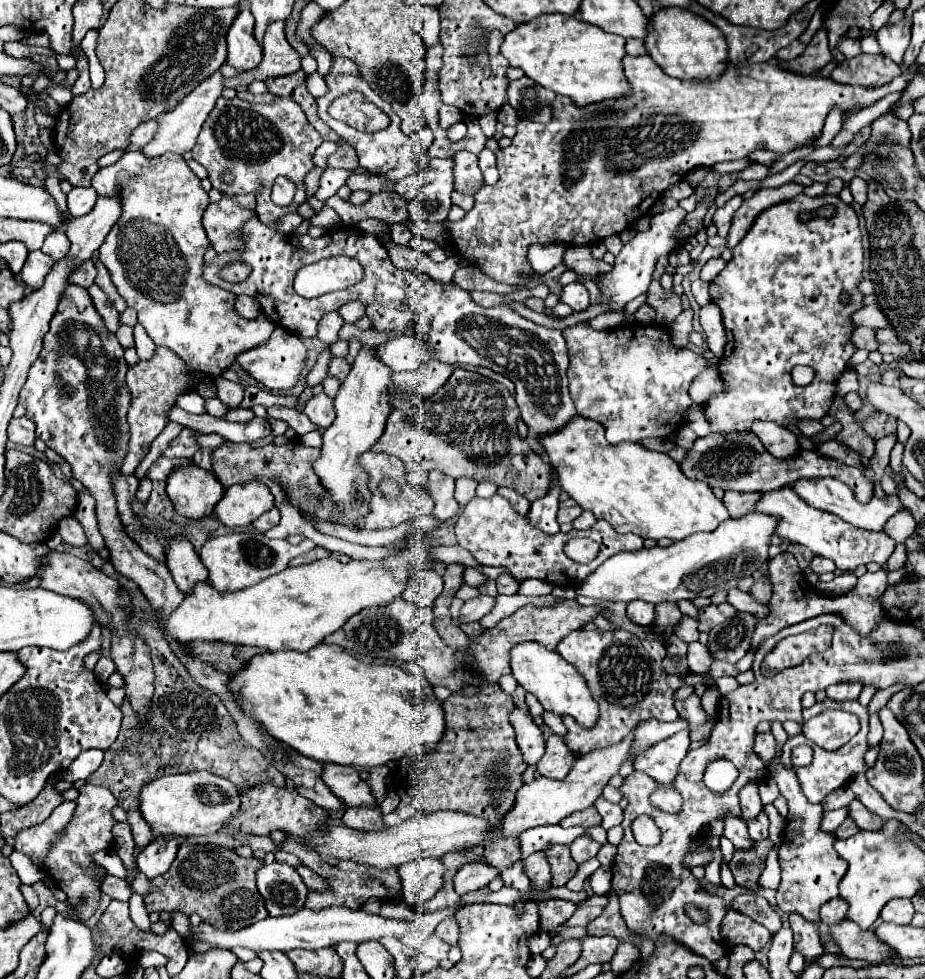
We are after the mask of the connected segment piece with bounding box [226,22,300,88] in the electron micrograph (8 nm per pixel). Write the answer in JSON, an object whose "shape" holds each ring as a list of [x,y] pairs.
{"shape":[[[284,22],[270,24],[264,34],[262,42],[262,62],[254,70],[246,70],[238,74],[236,78],[228,78],[226,86],[228,88],[238,88],[238,86],[248,86],[252,80],[266,80],[266,78],[276,78],[276,76],[286,76],[296,70],[300,70],[300,54],[288,44],[284,36]]]}

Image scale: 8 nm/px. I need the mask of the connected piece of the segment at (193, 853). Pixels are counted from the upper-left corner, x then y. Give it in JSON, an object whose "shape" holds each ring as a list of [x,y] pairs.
{"shape":[[[182,844],[176,860],[164,876],[152,880],[154,892],[144,898],[148,912],[174,912],[198,914],[202,920],[216,928],[240,930],[248,924],[264,920],[268,916],[264,898],[256,888],[256,872],[264,866],[260,858],[238,856],[230,848],[214,844]]]}

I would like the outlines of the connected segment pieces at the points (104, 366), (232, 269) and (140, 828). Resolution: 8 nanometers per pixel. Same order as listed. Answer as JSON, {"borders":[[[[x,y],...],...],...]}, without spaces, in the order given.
{"borders":[[[[70,284],[44,336],[42,352],[20,390],[18,404],[26,408],[26,418],[36,424],[36,436],[70,464],[72,478],[80,480],[94,496],[100,534],[110,550],[114,568],[134,580],[156,608],[176,608],[184,594],[174,584],[168,566],[148,556],[124,532],[116,510],[114,474],[120,472],[130,444],[126,414],[132,404],[132,394],[126,386],[126,370],[124,348],[118,338],[104,328],[104,320],[96,312],[90,294],[78,284]]],[[[232,264],[232,266],[226,266],[220,272],[220,276],[224,280],[230,280],[230,282],[240,282],[240,280],[244,280],[248,276],[248,272],[250,272],[250,268],[246,264]]],[[[138,810],[128,812],[128,822],[132,826],[132,836],[134,836],[134,842],[136,842],[136,848],[134,848],[134,860],[136,860],[136,856],[142,852],[142,848],[154,838],[154,832],[148,828],[146,820],[140,816]]]]}

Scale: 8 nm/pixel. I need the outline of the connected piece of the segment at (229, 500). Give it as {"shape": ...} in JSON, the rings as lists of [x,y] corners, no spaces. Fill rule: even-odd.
{"shape":[[[248,482],[226,488],[224,498],[214,506],[214,516],[228,528],[242,528],[270,508],[274,508],[270,488],[262,482]]]}

